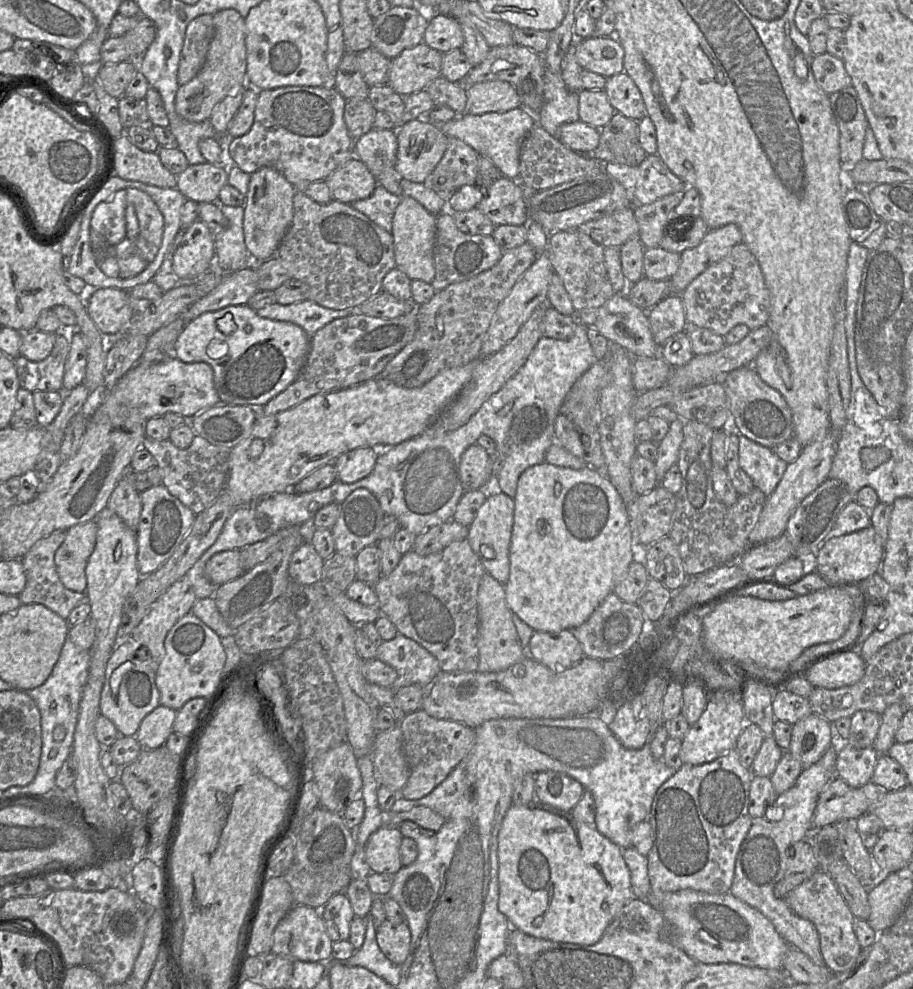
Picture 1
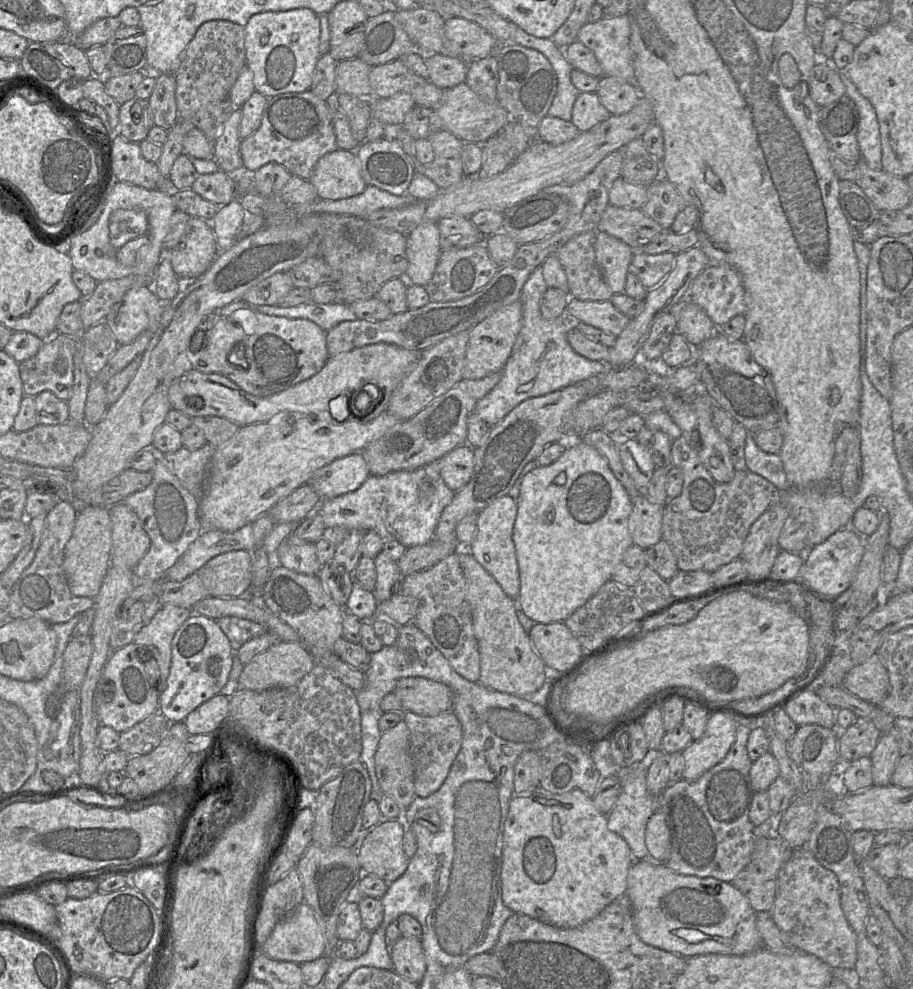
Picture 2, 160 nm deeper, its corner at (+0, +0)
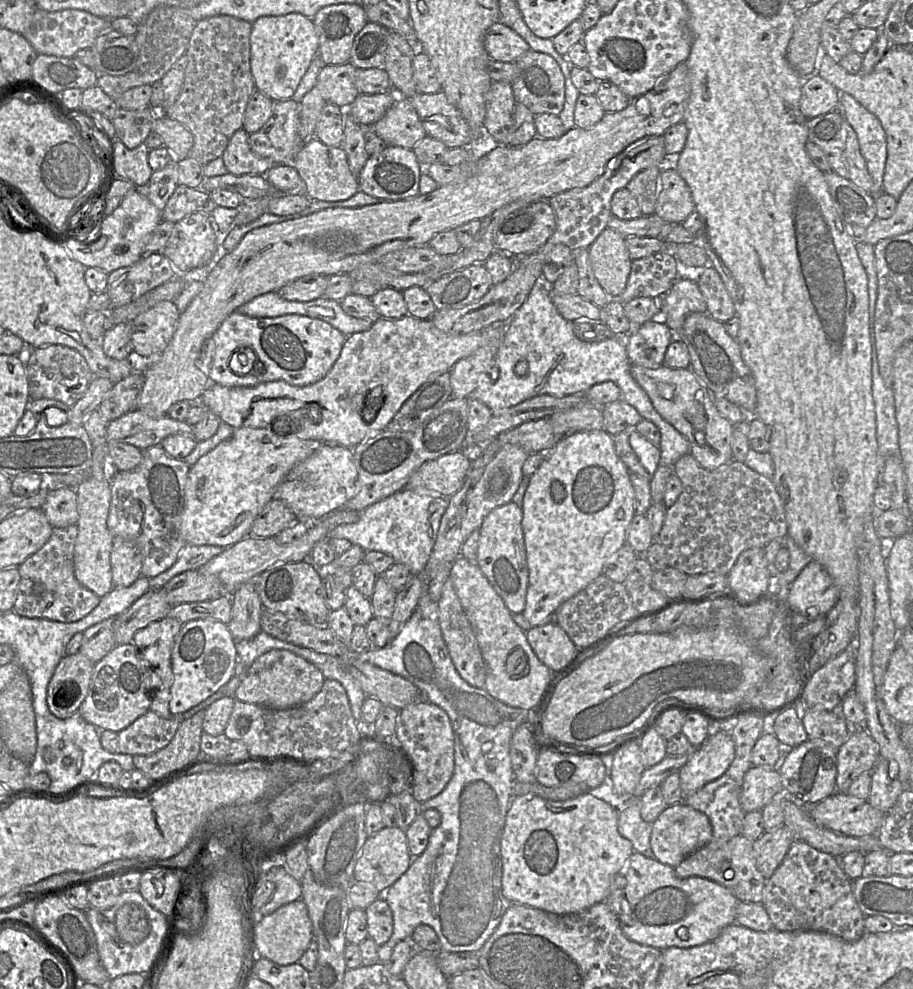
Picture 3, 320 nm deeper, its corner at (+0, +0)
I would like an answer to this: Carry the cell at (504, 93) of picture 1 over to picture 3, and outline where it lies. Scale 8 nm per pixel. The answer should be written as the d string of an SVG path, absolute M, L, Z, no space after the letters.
M439 91L434 94L415 94L409 98L409 102L415 108L426 136L443 142L448 149L467 146L472 140L468 123L463 118L461 112L447 100L444 92Z

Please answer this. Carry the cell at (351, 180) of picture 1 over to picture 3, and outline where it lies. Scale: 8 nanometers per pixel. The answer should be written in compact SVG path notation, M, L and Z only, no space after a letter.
M316 137L305 142L295 157L293 167L302 180L301 191L310 200L328 202L347 200L360 190L358 178L352 174L349 168L345 151L340 146L327 146Z

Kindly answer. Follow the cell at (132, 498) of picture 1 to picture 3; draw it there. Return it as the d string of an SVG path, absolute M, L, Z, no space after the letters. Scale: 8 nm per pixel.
M114 537L111 551L111 571L114 587L131 586L141 576L142 556L131 541Z

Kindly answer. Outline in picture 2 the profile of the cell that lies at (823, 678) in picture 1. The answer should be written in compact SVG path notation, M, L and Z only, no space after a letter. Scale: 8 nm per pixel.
M877 654L852 668L841 687L874 705L880 705L891 690L888 671Z

